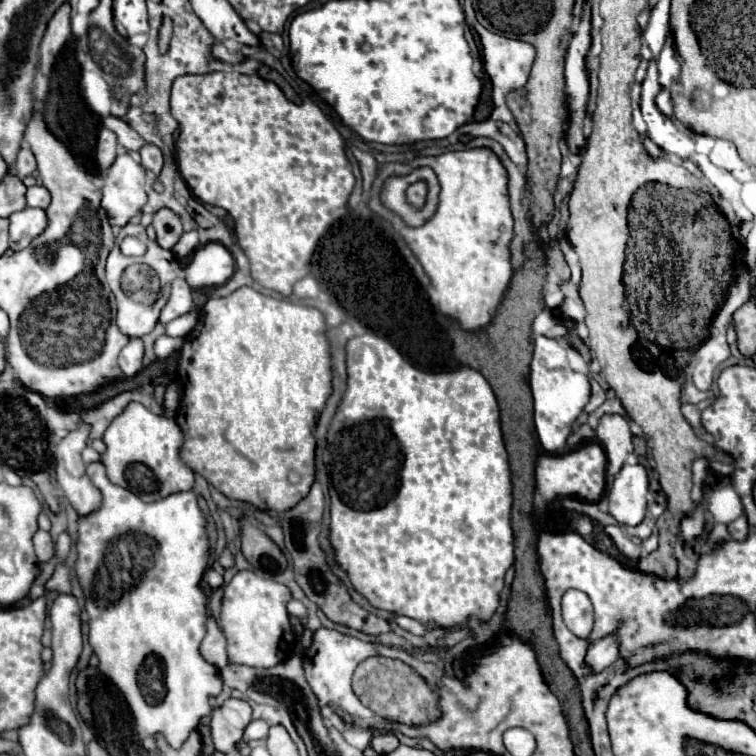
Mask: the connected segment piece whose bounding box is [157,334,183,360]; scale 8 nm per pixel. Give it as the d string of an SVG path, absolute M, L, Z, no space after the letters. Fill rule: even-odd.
M165 334L159 338L159 346L157 346L157 350L159 350L159 358L163 360L163 358L167 358L169 354L173 354L175 350L179 350L183 346L183 338L167 338Z

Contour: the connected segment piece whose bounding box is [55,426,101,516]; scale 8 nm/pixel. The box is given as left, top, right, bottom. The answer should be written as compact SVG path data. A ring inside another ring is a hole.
M77 426L77 430L69 432L69 436L63 438L55 450L59 488L65 492L69 504L79 516L87 516L101 506L101 492L85 476L87 464L81 458L83 448L87 446L87 436L87 426Z

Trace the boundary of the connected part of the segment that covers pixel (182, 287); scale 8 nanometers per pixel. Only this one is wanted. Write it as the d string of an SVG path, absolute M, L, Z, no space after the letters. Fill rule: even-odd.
M177 278L173 280L173 286L171 286L171 296L169 296L169 302L167 306L161 310L161 316L159 316L159 322L161 324L167 324L187 312L193 310L193 296L191 296L191 288L187 286L187 282L183 278Z

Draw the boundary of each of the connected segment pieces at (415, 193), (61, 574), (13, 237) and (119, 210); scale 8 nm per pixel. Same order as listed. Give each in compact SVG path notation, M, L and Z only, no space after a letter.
M417 182L417 184L409 186L409 190L407 190L407 200L413 206L423 206L425 196L427 196L427 186L423 186L423 182Z
M59 562L53 570L53 580L47 580L47 584L45 584L45 592L49 594L49 592L57 590L57 592L63 594L63 592L69 592L69 588L71 588L69 566L65 562Z
M23 208L9 216L9 246L19 252L31 244L35 236L39 236L47 228L45 210Z
M119 152L107 172L101 198L101 208L107 212L111 226L123 228L147 204L145 182L143 166L129 152Z

